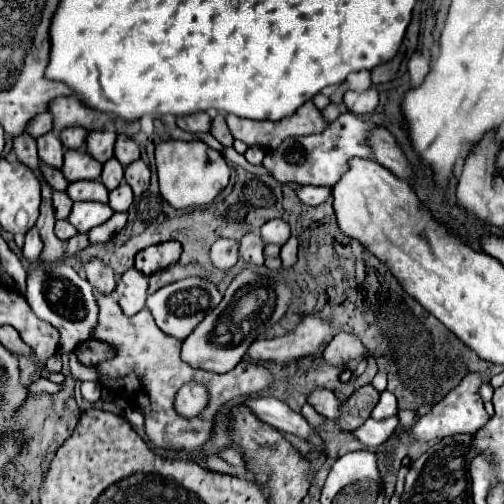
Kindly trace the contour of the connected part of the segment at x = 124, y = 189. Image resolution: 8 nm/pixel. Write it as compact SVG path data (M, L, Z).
M121 182L115 190L109 192L109 206L115 212L127 212L131 202L133 202L133 190L125 182Z

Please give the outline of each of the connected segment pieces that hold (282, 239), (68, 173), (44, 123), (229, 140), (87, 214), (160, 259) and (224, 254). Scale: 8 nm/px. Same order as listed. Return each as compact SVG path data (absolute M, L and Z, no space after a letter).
M275 218L275 220L269 220L261 226L261 238L265 242L273 242L273 244L279 244L283 246L287 240L289 240L289 224Z
M67 150L65 152L65 164L61 170L69 182L97 180L101 176L103 164L93 160L85 150Z
M41 112L27 124L27 132L33 138L39 138L39 136L51 132L51 130L53 130L53 114L51 112Z
M217 114L217 118L211 120L211 134L223 144L223 146L231 146L233 144L233 136L225 124L225 116Z
M75 202L73 210L69 214L69 222L79 230L79 232L89 232L91 228L103 224L113 216L113 210L107 204L97 204L97 202Z
M163 242L157 246L149 246L141 250L135 256L135 268L143 274L153 274L155 270L163 270L171 264L175 264L181 256L181 244L179 242Z
M219 238L213 246L211 246L211 262L219 268L219 270L229 270L237 264L239 258L239 242L229 240L229 238Z

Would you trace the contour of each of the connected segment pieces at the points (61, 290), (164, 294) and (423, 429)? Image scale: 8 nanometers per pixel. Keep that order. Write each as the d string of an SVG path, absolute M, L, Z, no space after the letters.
M39 262L27 274L25 298L37 318L49 322L51 326L55 326L59 330L61 352L69 354L77 344L89 340L93 324L97 322L97 302L95 302L91 284L85 278L81 278L73 270L73 266L69 266L69 264L41 264Z
M185 278L185 280L179 280L179 282L167 284L167 286L159 288L155 294L151 294L147 298L147 308L151 310L157 326L165 334L179 338L179 340L185 340L195 330L195 326L209 312L213 312L213 308L217 308L219 302L221 302L221 294L219 294L215 284L201 280L201 278Z
M479 374L465 376L461 380L461 384L457 388L453 388L445 396L445 400L437 402L433 406L433 410L429 410L427 414L423 414L415 422L415 426L411 426L405 432L405 436L411 438L411 440L415 440L415 442L429 442L429 440L445 438L445 436L451 436L451 434L475 434L489 420L489 414L483 408L483 400L479 398L479 386L481 386L481 376Z

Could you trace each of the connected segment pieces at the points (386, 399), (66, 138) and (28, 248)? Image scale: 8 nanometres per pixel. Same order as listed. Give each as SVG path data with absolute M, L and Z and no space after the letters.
M381 392L381 400L379 400L379 404L373 408L373 412L371 412L371 416L375 418L375 420L385 420L385 418L391 418L391 416L395 416L397 414L397 400L395 400L395 396L391 394L391 392Z
M77 126L65 128L59 134L59 138L61 138L65 148L81 148L85 144L85 136L87 136L87 130L85 128L77 128Z
M33 226L27 234L25 234L25 246L23 246L23 256L29 260L29 262L37 262L39 260L39 254L43 250L43 242L41 242L41 236L37 232L37 228Z

